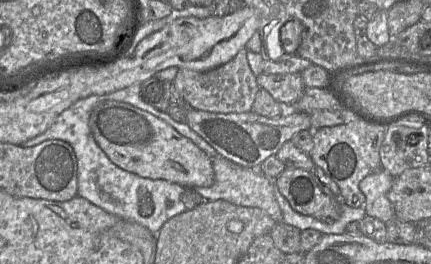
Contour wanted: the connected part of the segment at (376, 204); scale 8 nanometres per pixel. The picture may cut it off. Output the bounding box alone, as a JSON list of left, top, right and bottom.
[359,169,396,223]

